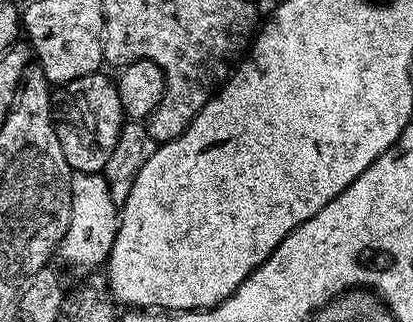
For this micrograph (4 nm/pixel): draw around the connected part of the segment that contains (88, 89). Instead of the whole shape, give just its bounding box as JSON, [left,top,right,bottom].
[52,70,124,173]

